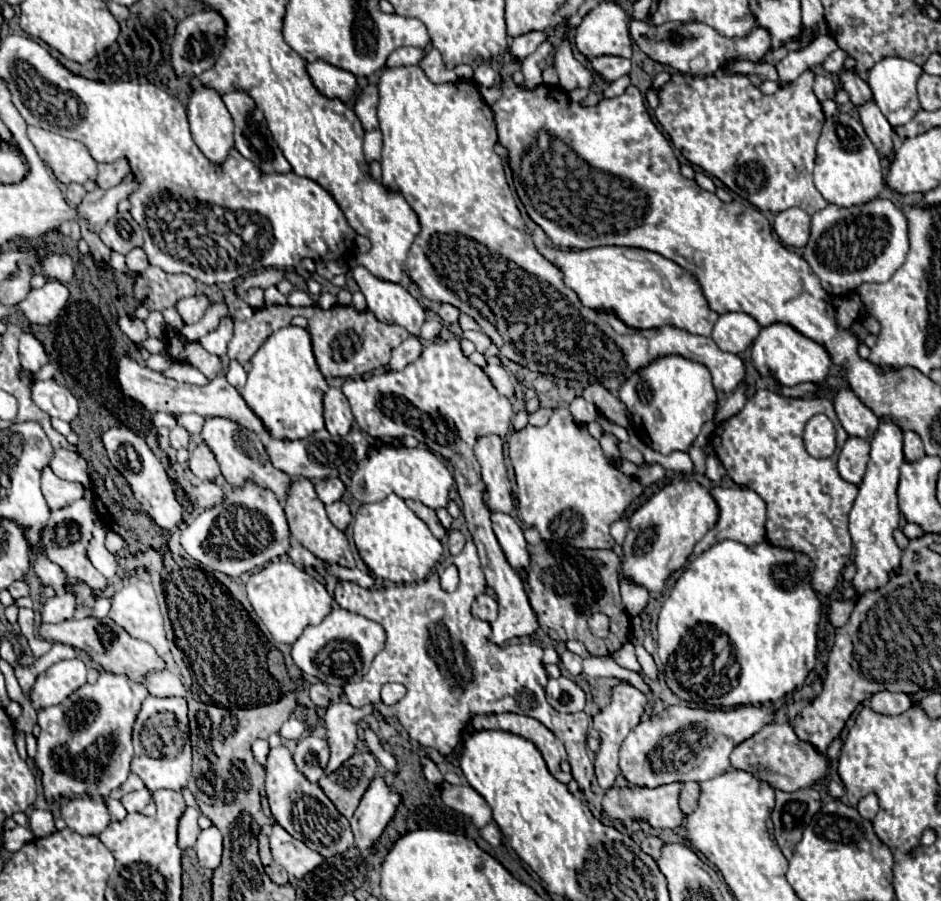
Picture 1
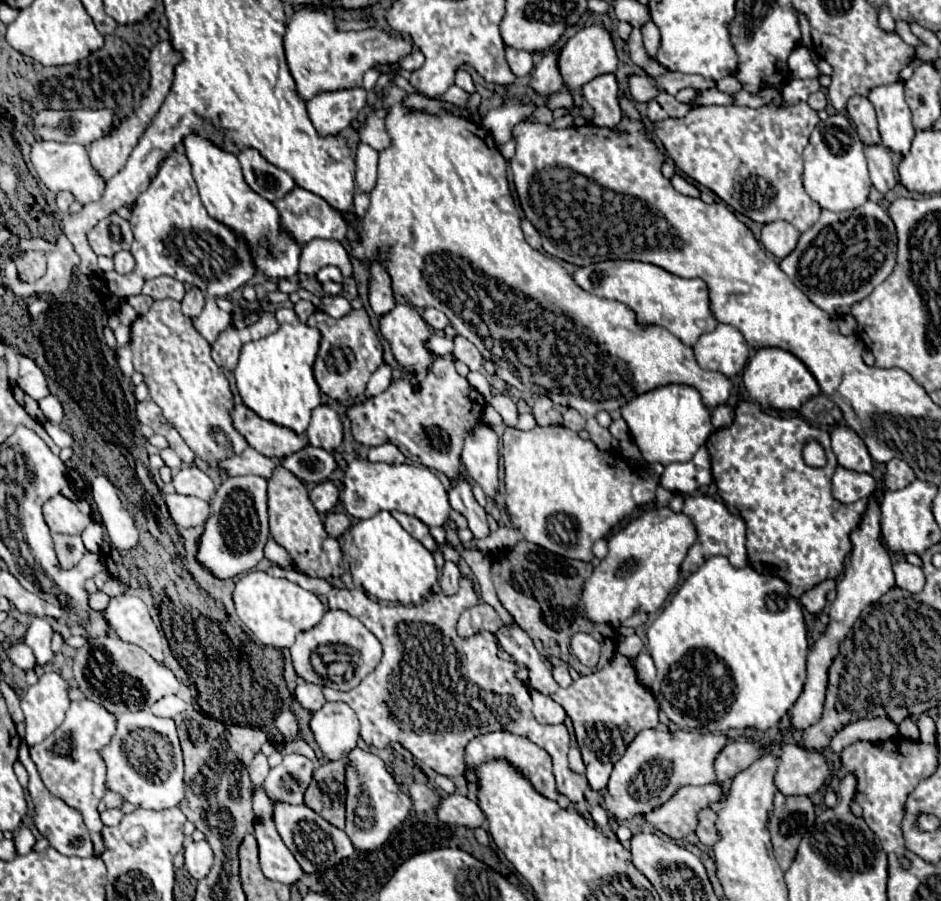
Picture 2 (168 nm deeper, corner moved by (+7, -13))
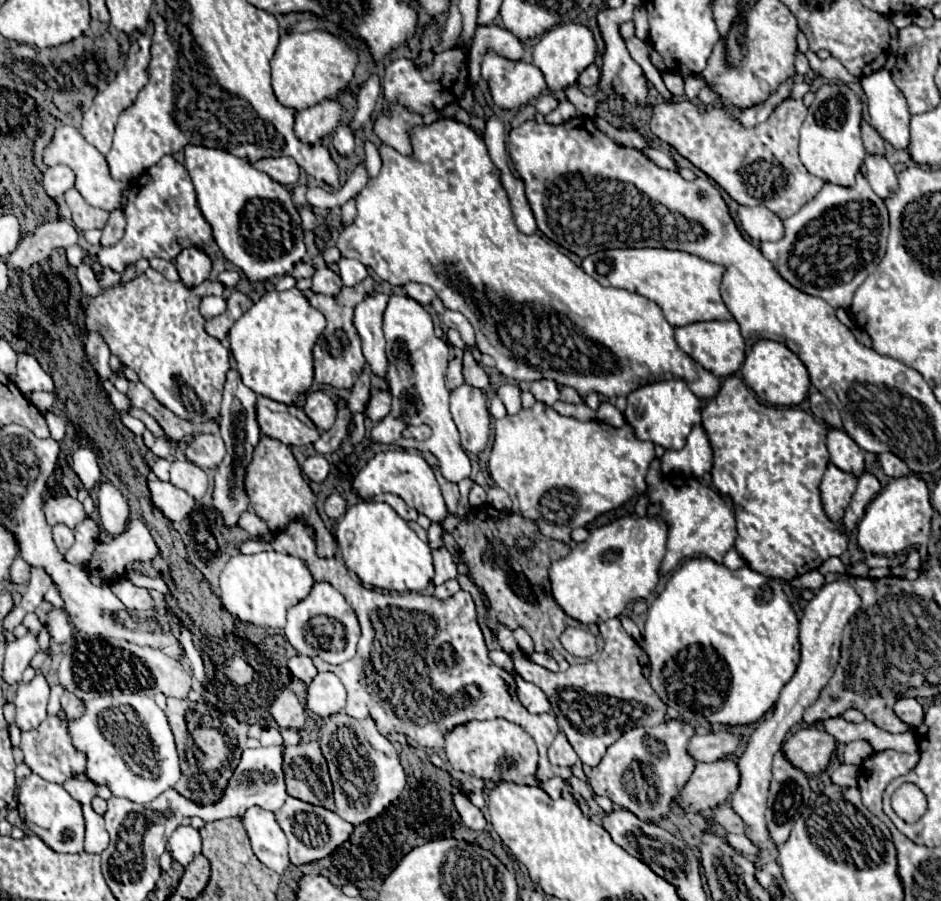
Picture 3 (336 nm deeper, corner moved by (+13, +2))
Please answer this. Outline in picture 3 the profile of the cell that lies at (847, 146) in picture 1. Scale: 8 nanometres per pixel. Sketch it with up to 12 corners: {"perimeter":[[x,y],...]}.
{"perimeter":[[823,84],[801,126],[799,158],[853,188],[865,160],[861,100]]}

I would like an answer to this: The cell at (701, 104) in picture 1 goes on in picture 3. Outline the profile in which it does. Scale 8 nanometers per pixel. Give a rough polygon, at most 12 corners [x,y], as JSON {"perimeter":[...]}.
{"perimeter":[[663,100],[651,132],[741,206],[781,220],[823,180],[799,160],[803,100],[743,126]]}

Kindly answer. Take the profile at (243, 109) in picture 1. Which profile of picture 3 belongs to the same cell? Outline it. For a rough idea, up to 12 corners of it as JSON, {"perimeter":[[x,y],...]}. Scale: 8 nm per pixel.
{"perimeter":[[261,158],[253,168],[283,186],[299,180],[293,158]]}

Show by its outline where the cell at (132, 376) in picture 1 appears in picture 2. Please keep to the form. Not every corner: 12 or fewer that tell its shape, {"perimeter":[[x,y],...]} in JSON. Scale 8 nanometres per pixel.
{"perimeter":[[245,405],[231,417],[247,443],[271,459],[307,447],[303,435],[259,419]]}

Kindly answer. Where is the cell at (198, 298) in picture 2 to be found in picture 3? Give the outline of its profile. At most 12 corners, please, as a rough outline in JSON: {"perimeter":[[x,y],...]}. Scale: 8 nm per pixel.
{"perimeter":[[197,248],[177,256],[181,282],[187,288],[209,278],[211,260]]}

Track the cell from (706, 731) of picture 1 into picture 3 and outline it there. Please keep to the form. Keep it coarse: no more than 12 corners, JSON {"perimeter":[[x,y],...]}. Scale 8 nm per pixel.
{"perimeter":[[631,728],[589,776],[643,820],[665,818],[695,768],[695,728]]}

